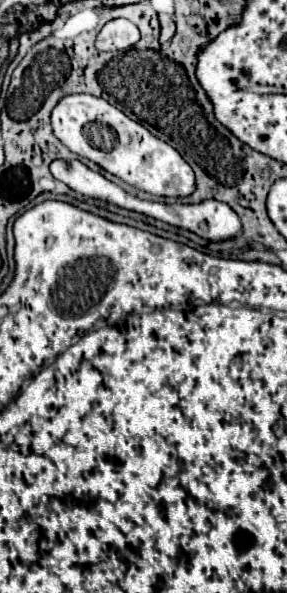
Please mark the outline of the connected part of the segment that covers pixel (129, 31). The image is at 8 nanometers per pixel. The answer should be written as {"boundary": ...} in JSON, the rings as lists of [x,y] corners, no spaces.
{"boundary":[[[110,19],[96,37],[96,47],[100,51],[126,51],[134,47],[134,43],[140,39],[138,27],[128,19]]]}

